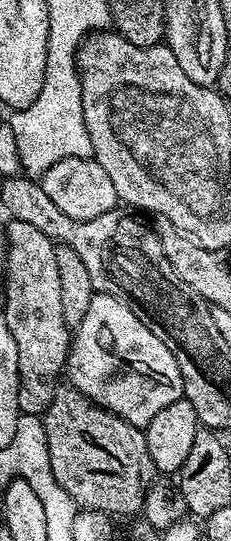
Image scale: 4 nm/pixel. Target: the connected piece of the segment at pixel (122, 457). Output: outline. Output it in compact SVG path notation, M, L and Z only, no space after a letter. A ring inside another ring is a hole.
M69 383L59 384L56 395L52 395L48 411L41 414L41 419L44 435L48 439L48 459L52 463L52 473L56 475L56 483L68 491L75 506L98 509L101 513L111 515L141 514L148 487L156 479L156 470L152 455L148 455L146 434L139 426L128 423L115 413L109 413Z

